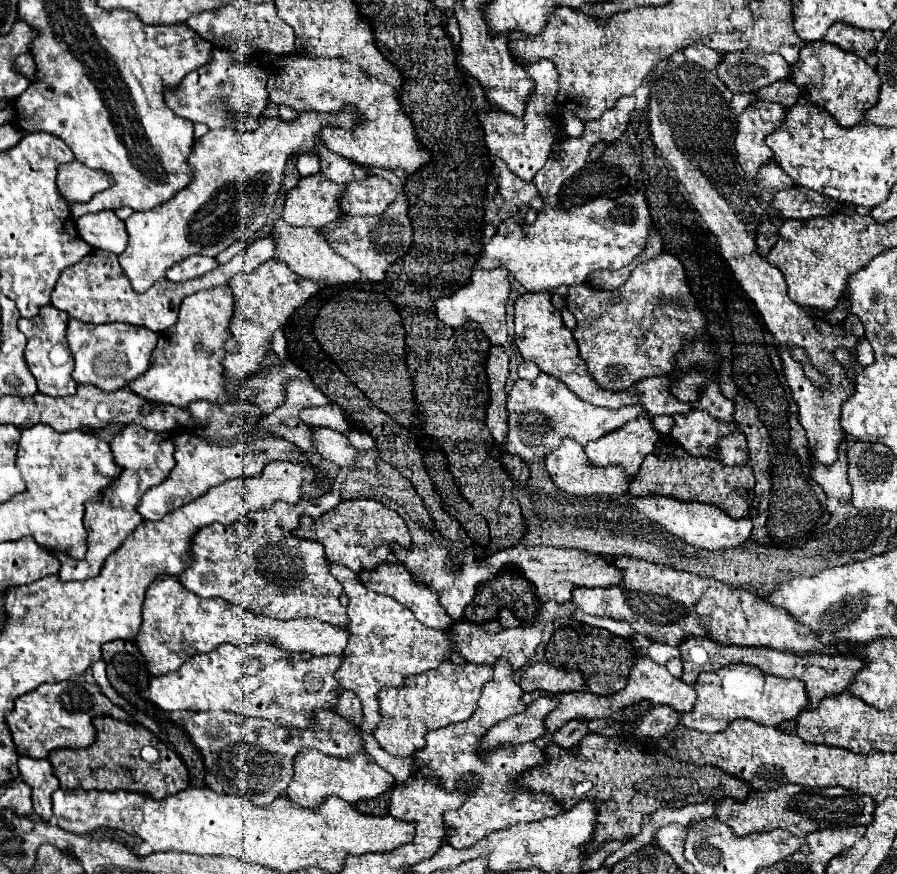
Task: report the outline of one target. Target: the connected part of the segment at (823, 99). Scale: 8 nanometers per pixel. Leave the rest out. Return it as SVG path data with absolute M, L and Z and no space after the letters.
M816 41L800 49L800 61L792 67L792 81L800 89L800 97L824 107L842 127L854 127L862 121L864 111L878 99L880 79L864 59L832 47L832 43Z

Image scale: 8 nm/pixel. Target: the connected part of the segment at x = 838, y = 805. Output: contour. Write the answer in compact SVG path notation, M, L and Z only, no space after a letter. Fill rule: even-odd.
M786 783L772 791L752 791L744 803L734 801L732 797L716 801L716 819L720 819L720 823L726 823L738 837L772 829L788 829L790 833L804 837L812 831L826 827L868 825L872 823L874 809L876 803L868 795L858 795L844 787L812 789L812 787L800 787L796 783Z

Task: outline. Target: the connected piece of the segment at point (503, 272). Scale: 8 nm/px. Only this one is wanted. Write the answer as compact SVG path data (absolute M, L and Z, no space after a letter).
M476 267L472 273L472 281L464 285L460 291L456 291L452 297L438 299L436 301L436 315L448 325L448 327L460 327L466 321L480 323L482 331L488 335L488 339L494 345L504 345L508 337L508 325L506 325L506 299L510 295L510 271L508 269L482 269Z

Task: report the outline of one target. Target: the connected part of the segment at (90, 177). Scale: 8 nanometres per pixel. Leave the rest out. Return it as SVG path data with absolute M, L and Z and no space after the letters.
M80 161L66 163L58 167L58 191L68 201L68 205L86 203L98 191L110 187L110 177L104 171L96 171L86 167Z

